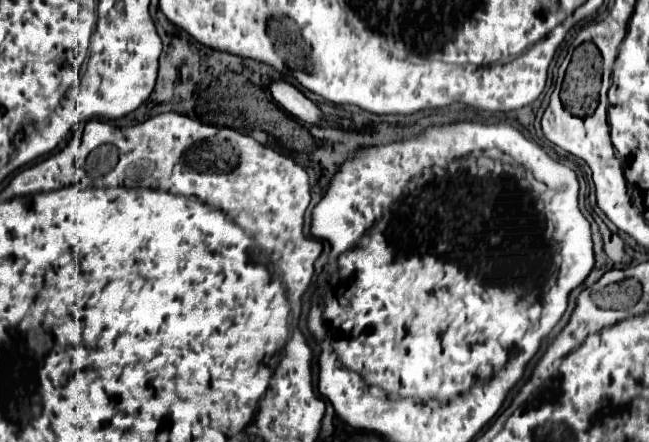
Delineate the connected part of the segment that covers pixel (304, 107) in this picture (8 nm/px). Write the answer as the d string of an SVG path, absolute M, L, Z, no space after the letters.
M273 81L269 85L271 93L273 93L273 99L285 107L293 117L297 117L299 121L303 123L309 123L309 125L321 125L321 111L319 107L309 101L301 91L297 91L293 85L285 83L285 81Z

